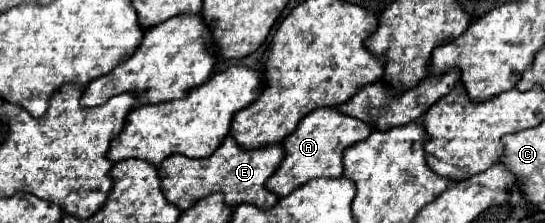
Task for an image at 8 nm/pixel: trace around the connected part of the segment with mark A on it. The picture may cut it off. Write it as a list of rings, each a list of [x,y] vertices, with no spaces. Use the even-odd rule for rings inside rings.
[[[336,108],[314,110],[282,142],[284,158],[282,158],[278,170],[268,178],[266,188],[270,192],[276,192],[278,198],[284,198],[292,190],[304,186],[308,180],[314,180],[314,178],[340,178],[342,170],[344,170],[344,166],[342,166],[342,152],[348,146],[368,138],[372,134],[372,130],[374,128],[370,124],[364,124],[362,120],[352,118],[352,116],[344,116]]]

